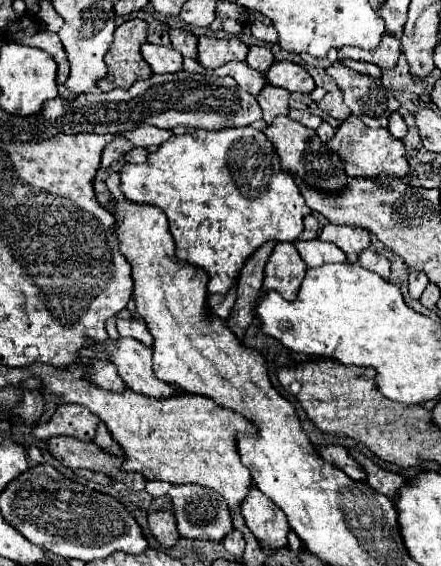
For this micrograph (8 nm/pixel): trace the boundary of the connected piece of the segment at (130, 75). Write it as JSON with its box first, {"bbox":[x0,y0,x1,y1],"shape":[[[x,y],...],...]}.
{"bbox":[97,19,151,91],"shape":[[[129,19],[125,23],[121,23],[115,29],[115,37],[113,37],[113,45],[107,49],[105,53],[105,65],[107,65],[107,77],[103,81],[97,83],[97,87],[101,91],[111,91],[111,89],[129,89],[129,85],[135,83],[135,79],[147,79],[151,75],[149,65],[143,61],[139,49],[145,43],[145,35],[147,35],[147,23],[141,19]]]}

